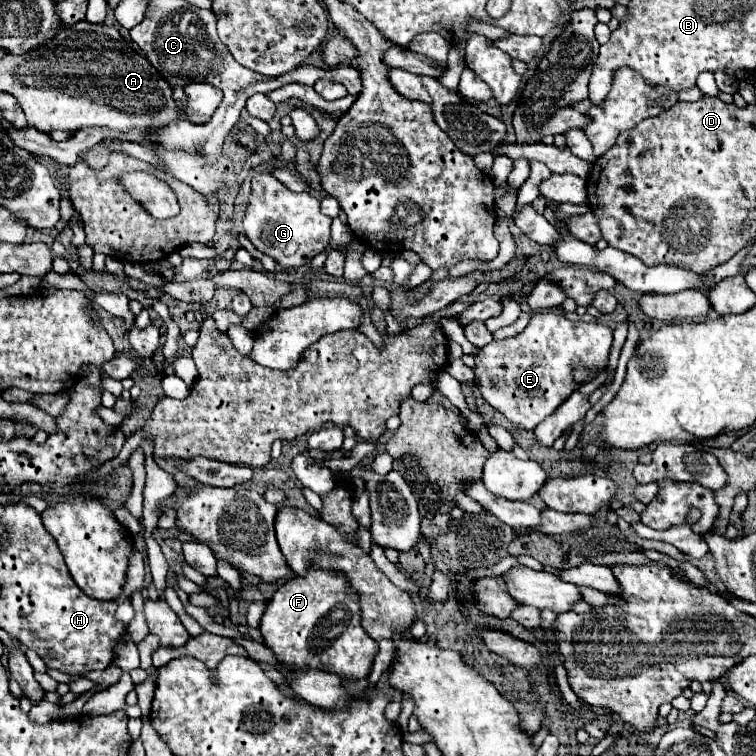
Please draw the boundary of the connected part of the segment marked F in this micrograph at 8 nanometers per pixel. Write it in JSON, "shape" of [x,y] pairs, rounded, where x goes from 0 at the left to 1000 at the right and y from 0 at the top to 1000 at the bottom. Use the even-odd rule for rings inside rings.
{"shape":[[[413,753],[405,763],[389,763],[362,784],[344,819],[344,837],[349,853],[360,858],[365,874],[376,880],[376,885],[389,885],[389,888],[423,885],[431,890],[444,890],[447,896],[463,901],[484,898],[492,885],[492,874],[500,864],[497,848],[476,827],[476,795],[471,782],[463,779],[452,758],[437,758],[426,753]]]}

